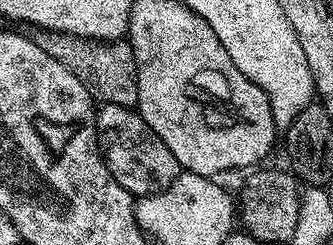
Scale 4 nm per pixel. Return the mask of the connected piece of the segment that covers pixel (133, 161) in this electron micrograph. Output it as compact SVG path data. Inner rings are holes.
M103 103L96 111L98 129L98 145L104 152L106 168L112 173L114 180L135 197L155 195L166 191L172 181L180 174L176 157L172 157L172 149L160 141L146 128L145 121L137 110L111 103Z

